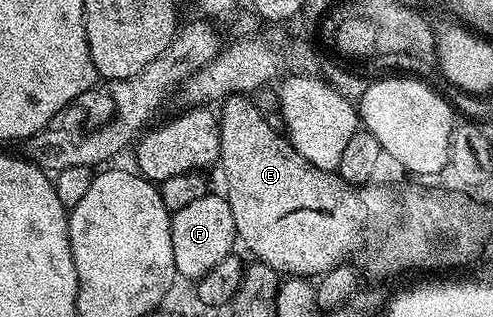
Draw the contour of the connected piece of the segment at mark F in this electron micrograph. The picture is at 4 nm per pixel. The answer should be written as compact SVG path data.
M222 195L197 197L183 209L173 210L170 230L172 231L174 272L179 278L203 277L216 263L220 263L220 259L231 256L233 249L230 248L236 245L232 211L225 196Z

